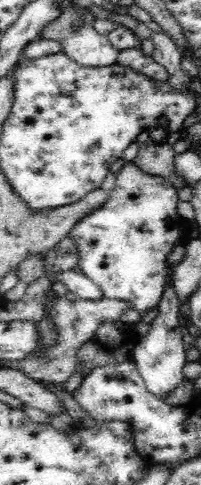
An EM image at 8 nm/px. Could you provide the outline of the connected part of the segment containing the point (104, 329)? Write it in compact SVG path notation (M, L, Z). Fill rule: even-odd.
M120 318L116 321L103 321L95 334L79 347L76 354L77 370L82 380L95 368L124 361L134 362L132 352L140 337L135 333L134 324L127 324L121 330L119 325L124 323Z

